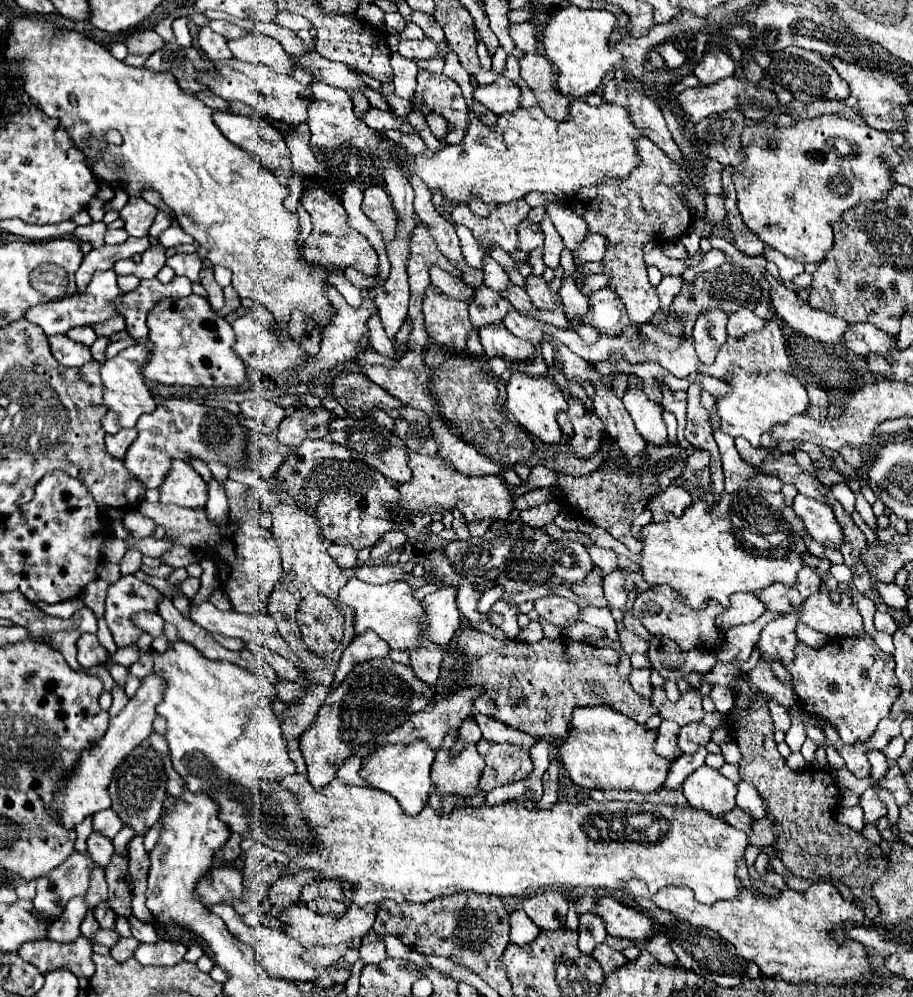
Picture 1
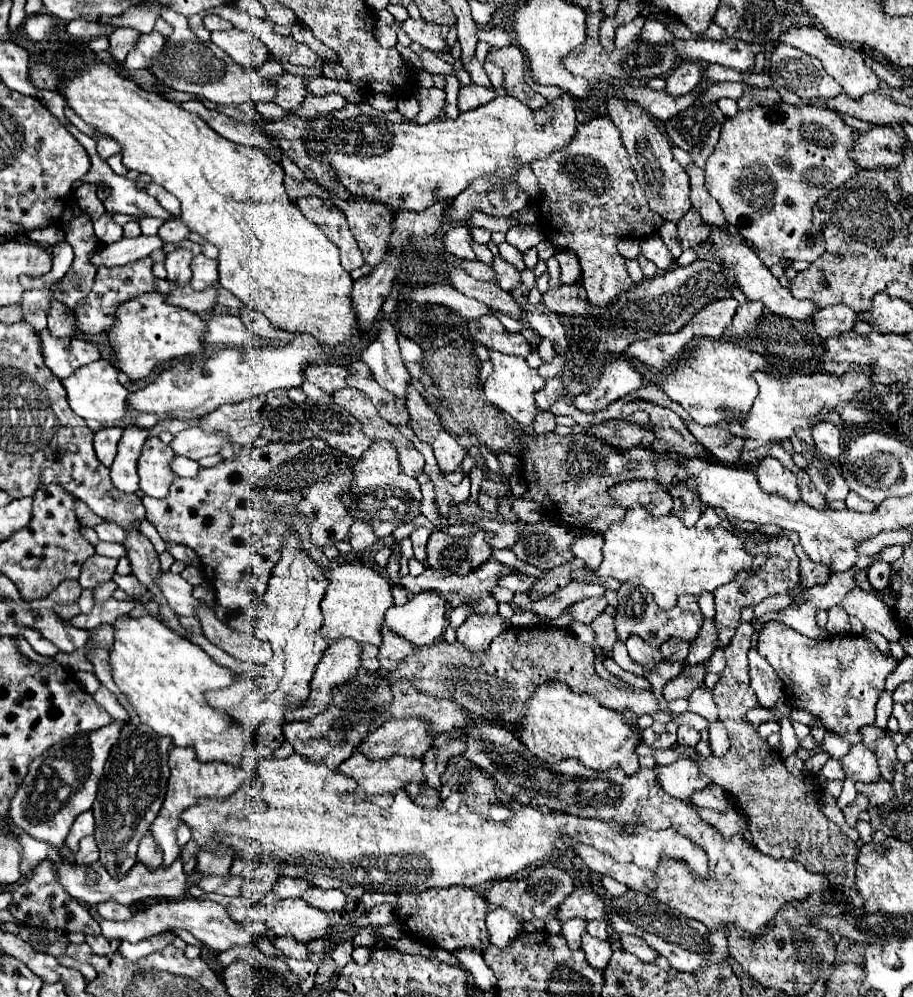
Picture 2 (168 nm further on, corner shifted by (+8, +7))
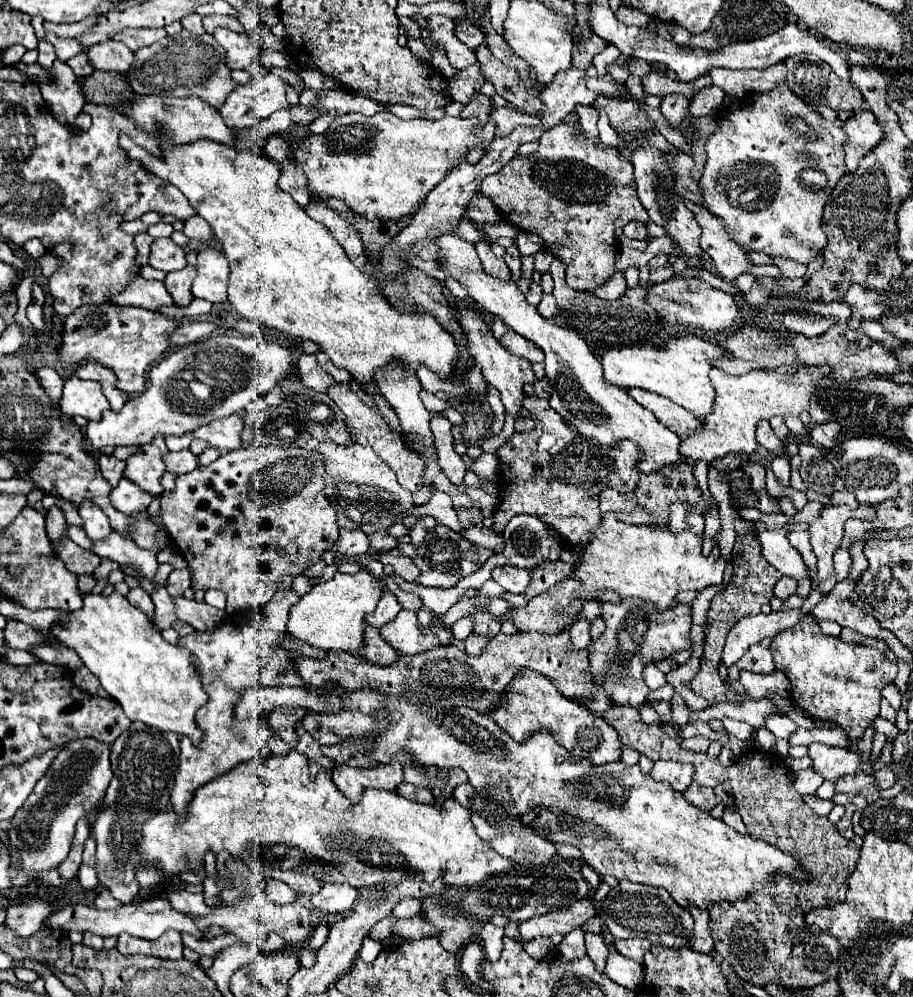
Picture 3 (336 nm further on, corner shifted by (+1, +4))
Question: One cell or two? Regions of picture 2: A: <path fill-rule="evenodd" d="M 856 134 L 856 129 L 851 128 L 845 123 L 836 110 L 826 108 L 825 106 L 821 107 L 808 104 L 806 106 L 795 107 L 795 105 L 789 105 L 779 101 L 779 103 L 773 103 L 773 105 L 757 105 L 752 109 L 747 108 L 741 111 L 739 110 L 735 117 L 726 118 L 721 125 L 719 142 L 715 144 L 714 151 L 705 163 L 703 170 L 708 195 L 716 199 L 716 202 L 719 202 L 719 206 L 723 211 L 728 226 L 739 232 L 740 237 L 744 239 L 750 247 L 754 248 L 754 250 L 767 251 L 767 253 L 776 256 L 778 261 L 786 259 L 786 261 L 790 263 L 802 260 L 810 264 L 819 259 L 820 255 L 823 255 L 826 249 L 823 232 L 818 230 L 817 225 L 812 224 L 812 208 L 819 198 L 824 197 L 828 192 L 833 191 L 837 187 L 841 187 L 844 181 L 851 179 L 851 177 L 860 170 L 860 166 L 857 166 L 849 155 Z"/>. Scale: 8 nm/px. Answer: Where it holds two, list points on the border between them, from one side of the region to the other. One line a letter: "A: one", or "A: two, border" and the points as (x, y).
A: one

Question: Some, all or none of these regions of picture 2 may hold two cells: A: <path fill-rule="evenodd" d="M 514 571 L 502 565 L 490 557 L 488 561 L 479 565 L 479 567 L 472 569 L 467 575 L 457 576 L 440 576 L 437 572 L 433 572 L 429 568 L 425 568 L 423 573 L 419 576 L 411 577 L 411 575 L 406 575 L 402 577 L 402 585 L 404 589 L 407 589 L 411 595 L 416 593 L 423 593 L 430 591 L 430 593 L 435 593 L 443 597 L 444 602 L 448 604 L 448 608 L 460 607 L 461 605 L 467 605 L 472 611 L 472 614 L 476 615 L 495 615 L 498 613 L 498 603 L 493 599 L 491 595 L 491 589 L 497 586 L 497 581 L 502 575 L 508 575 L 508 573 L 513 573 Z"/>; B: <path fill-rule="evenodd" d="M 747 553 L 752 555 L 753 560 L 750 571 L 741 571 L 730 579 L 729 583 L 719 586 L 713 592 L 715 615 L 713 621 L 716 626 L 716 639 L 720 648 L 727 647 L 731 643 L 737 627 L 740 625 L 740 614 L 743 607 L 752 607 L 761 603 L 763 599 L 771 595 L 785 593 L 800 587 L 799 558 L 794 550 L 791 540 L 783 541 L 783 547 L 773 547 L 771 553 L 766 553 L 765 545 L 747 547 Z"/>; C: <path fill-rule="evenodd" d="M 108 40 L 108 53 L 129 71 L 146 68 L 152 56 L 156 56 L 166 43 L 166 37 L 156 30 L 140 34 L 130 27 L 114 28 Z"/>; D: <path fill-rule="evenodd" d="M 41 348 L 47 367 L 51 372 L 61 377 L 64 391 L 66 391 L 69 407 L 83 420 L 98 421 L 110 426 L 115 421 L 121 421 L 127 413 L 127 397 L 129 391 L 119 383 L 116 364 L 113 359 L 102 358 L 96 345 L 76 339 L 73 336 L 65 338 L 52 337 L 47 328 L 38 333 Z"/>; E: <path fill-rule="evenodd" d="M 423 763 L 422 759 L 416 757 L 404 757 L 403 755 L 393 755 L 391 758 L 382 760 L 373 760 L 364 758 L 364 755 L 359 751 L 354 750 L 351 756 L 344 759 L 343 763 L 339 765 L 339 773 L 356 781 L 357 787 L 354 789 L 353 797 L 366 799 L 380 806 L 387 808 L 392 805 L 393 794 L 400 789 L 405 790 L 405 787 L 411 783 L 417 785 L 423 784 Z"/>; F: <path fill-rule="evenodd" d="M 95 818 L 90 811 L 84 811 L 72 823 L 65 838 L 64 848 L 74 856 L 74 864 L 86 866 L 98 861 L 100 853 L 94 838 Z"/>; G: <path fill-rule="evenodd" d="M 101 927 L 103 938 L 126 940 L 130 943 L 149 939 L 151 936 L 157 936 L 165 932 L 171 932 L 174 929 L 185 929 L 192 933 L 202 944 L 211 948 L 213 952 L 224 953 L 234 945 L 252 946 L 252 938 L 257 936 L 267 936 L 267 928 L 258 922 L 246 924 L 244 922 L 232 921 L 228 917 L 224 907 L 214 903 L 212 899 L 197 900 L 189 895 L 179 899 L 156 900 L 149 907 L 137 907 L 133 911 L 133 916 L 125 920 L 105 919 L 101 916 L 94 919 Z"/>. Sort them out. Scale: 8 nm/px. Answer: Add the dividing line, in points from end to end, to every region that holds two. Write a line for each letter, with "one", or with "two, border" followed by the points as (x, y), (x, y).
A: one
B: one
C: two, border (139, 33), (130, 49), (122, 64)
D: two, border (102, 358), (82, 364), (70, 374), (61, 377)
E: one
F: two, border (93, 836), (85, 836), (79, 842), (78, 849), (73, 855)
G: one

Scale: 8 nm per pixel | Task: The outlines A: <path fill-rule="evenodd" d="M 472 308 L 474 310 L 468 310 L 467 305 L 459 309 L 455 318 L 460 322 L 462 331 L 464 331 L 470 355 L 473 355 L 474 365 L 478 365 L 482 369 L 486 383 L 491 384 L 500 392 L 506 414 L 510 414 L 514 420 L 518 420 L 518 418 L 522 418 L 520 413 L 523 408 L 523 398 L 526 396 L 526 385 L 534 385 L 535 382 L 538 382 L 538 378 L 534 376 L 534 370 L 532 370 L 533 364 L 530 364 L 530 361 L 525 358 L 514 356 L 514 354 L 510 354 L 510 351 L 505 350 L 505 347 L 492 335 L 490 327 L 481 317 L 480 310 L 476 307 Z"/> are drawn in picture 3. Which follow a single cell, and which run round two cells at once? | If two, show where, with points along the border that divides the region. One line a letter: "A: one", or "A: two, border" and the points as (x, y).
A: one

